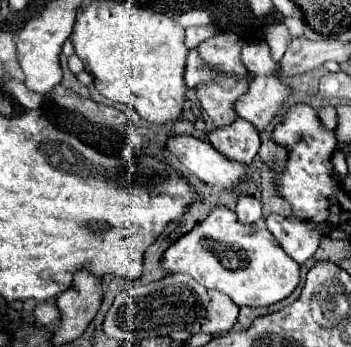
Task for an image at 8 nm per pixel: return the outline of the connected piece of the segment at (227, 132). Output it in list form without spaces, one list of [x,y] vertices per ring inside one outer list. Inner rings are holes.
[[[236,119],[226,127],[216,127],[210,131],[208,141],[226,157],[242,163],[252,163],[260,149],[260,133],[246,119]]]

